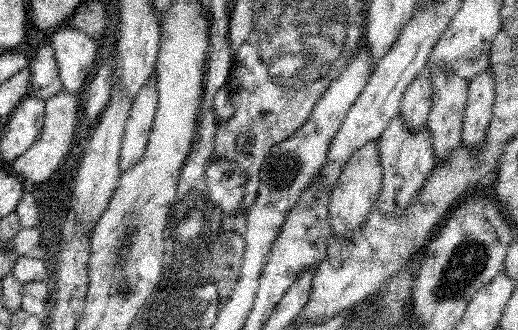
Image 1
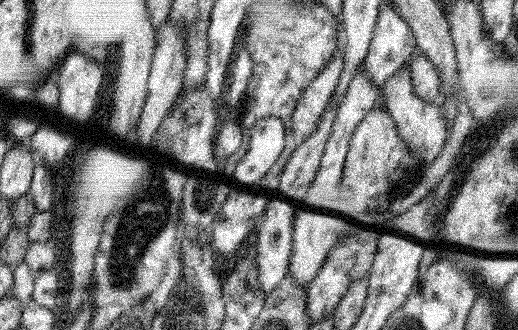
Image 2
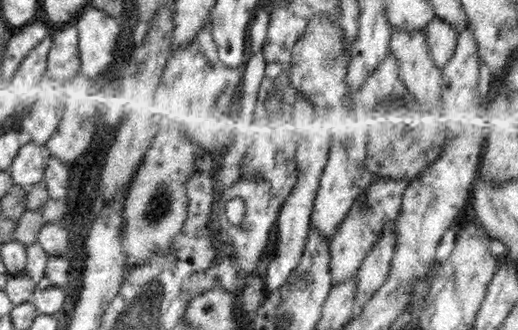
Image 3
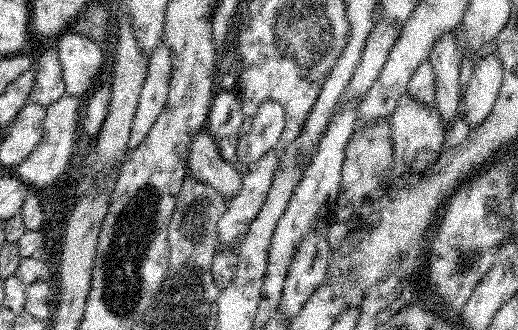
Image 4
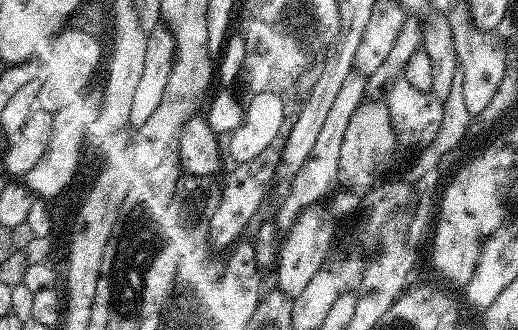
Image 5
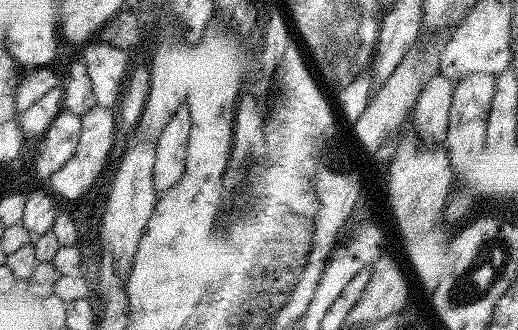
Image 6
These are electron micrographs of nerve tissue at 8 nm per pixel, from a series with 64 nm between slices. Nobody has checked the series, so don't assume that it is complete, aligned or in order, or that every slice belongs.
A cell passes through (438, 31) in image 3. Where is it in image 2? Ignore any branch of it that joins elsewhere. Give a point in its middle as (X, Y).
(427, 83)

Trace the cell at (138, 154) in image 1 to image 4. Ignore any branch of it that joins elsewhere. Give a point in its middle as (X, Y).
(155, 94)

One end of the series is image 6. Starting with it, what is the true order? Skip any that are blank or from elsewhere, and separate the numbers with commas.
6, 1, 4, 5, 2, 3

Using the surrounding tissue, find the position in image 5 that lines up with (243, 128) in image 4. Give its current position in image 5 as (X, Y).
(238, 122)

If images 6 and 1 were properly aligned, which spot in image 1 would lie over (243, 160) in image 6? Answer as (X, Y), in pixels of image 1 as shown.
(198, 153)

